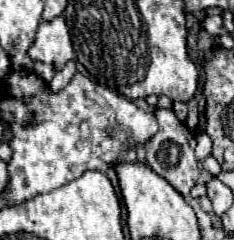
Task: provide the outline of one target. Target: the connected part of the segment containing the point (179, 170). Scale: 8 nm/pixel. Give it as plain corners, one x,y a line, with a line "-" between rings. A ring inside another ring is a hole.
153,110
153,116
159,124
159,130
155,136
151,136
151,140
147,140
145,144
145,156
147,156
147,164
159,174
163,176
181,196
189,198
189,190
195,186
197,178
199,178
199,164
195,160
193,148
195,148
195,138
189,132
189,128
175,116
175,112
169,110

